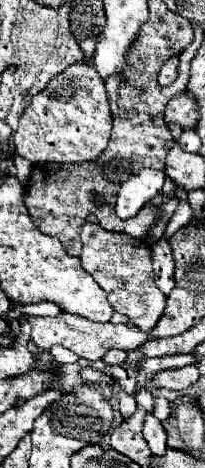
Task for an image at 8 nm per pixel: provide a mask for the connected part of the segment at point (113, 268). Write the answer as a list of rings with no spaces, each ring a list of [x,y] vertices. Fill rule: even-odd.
[[[97,223],[83,225],[81,241],[83,241],[83,253],[81,253],[83,269],[89,271],[95,277],[95,281],[103,287],[103,291],[109,297],[109,305],[117,313],[127,315],[139,329],[143,331],[153,329],[153,325],[159,321],[165,309],[165,295],[155,285],[149,245],[125,233],[105,231]]]

